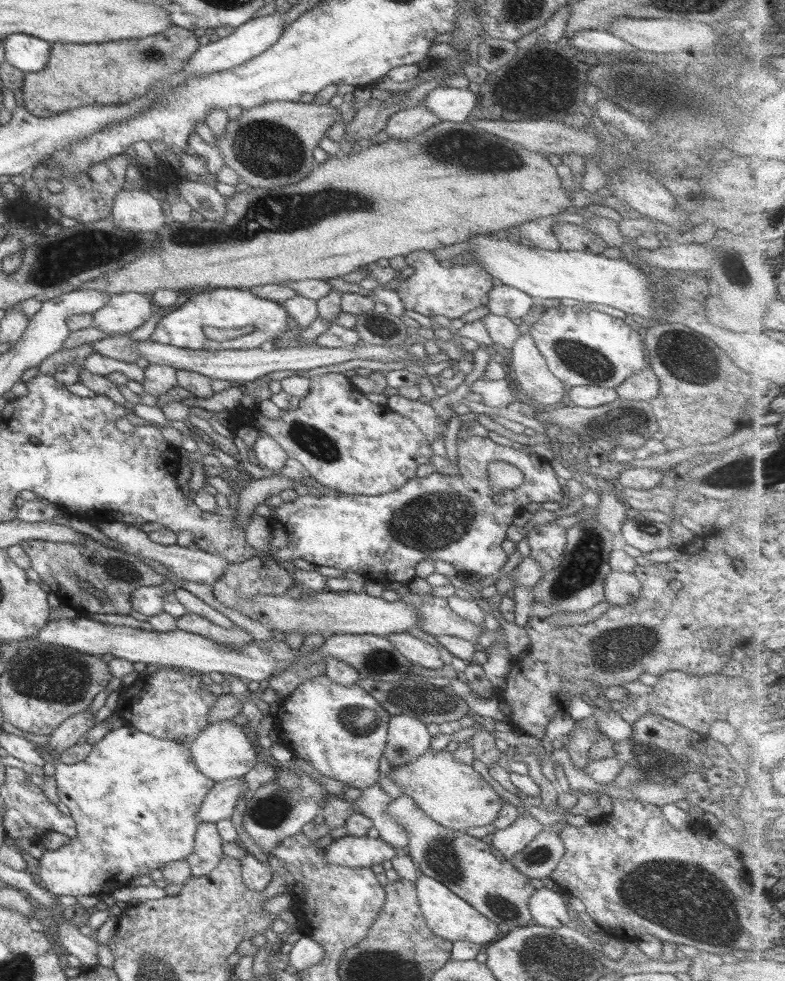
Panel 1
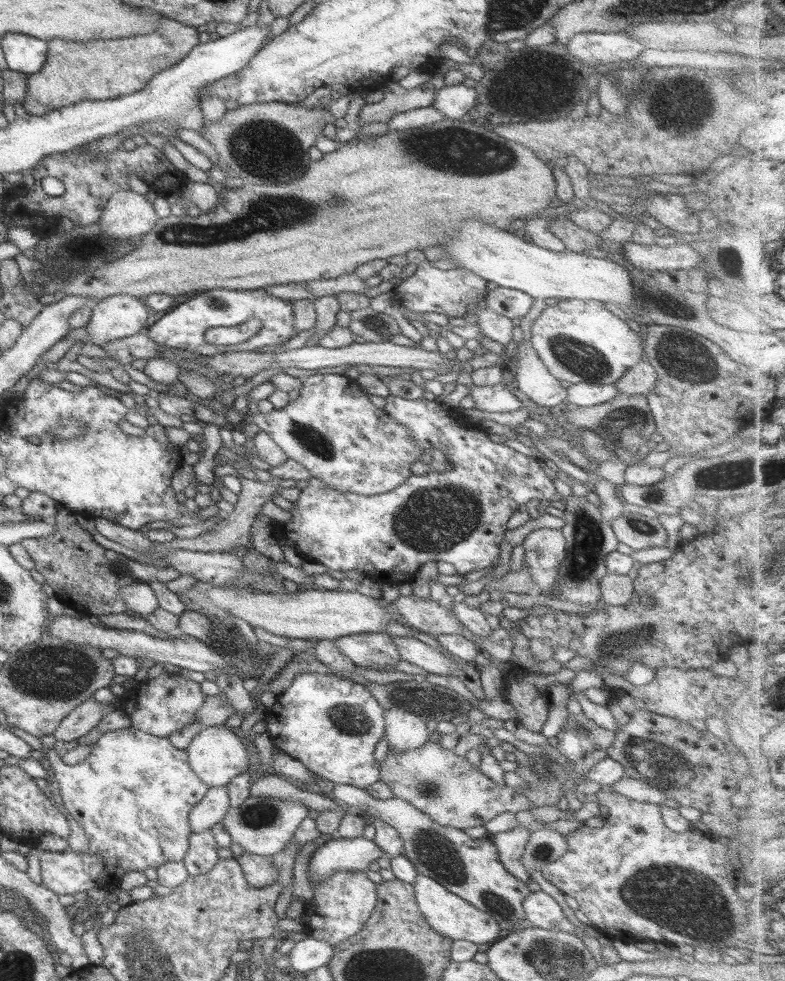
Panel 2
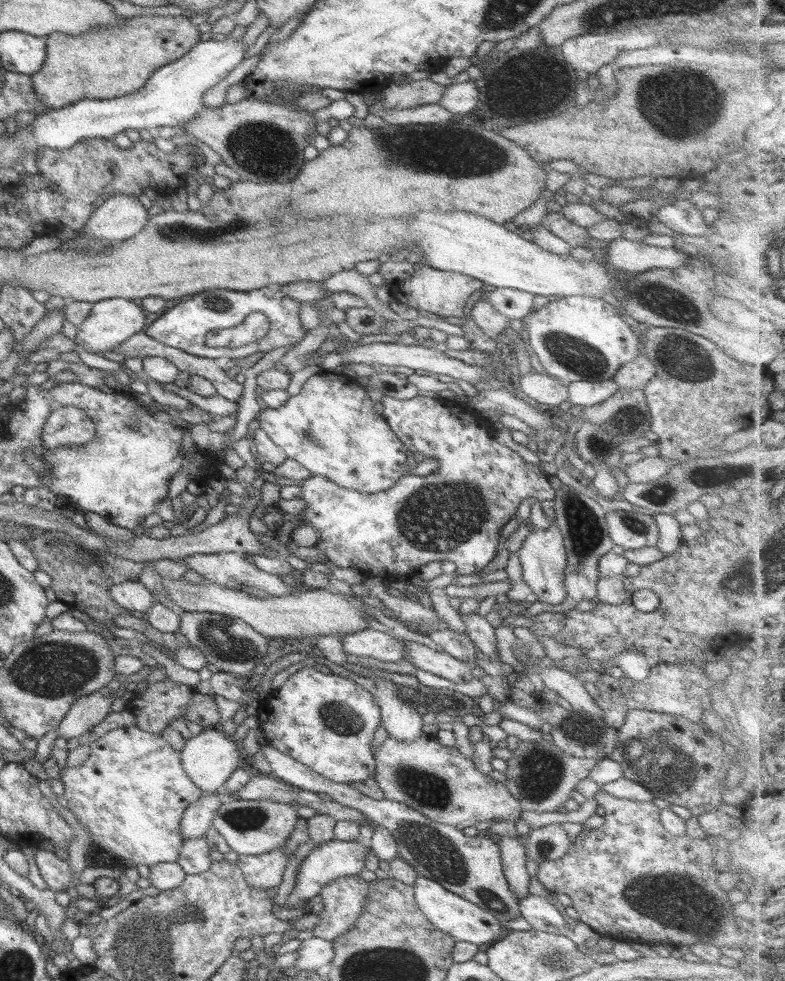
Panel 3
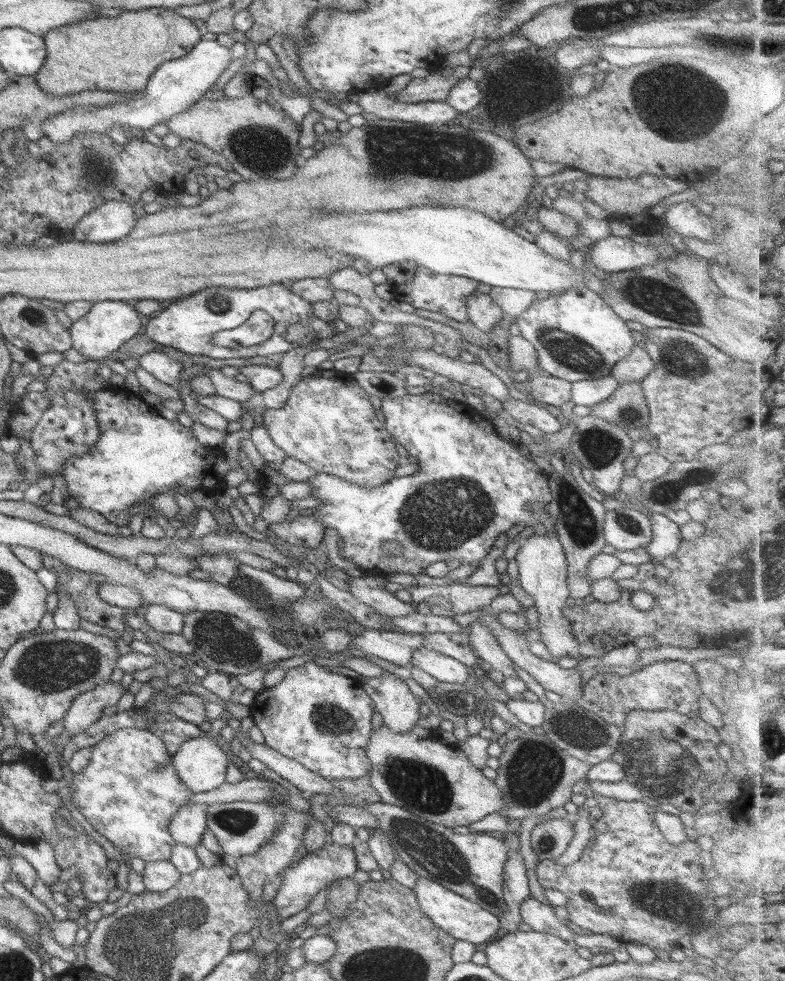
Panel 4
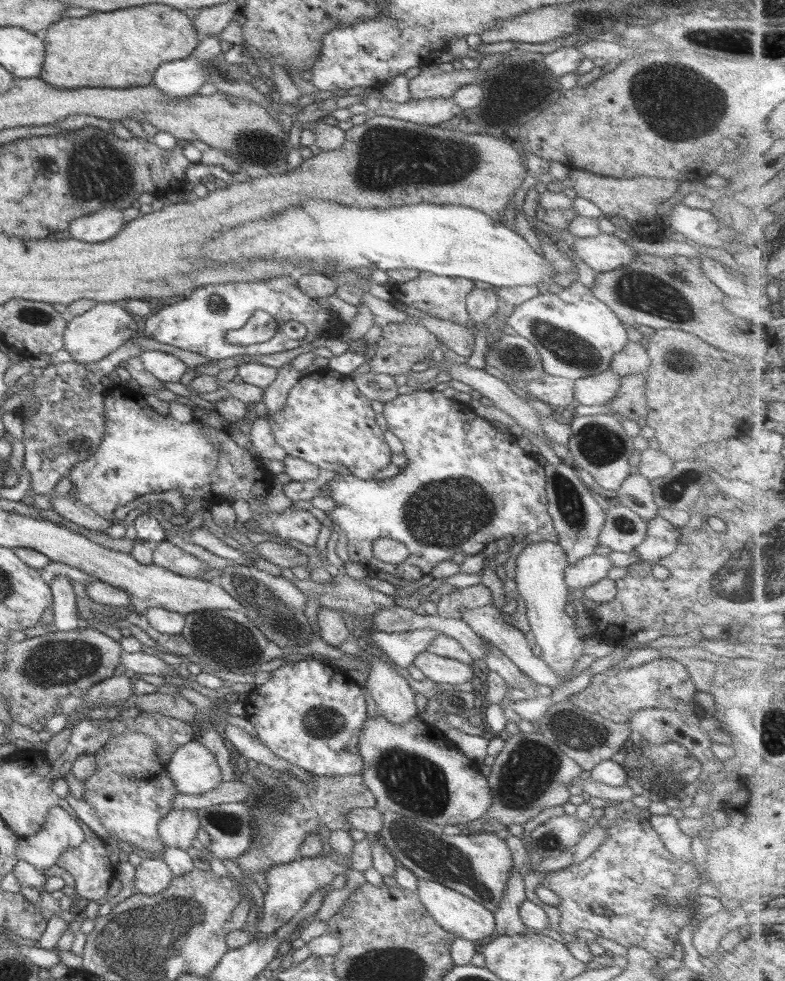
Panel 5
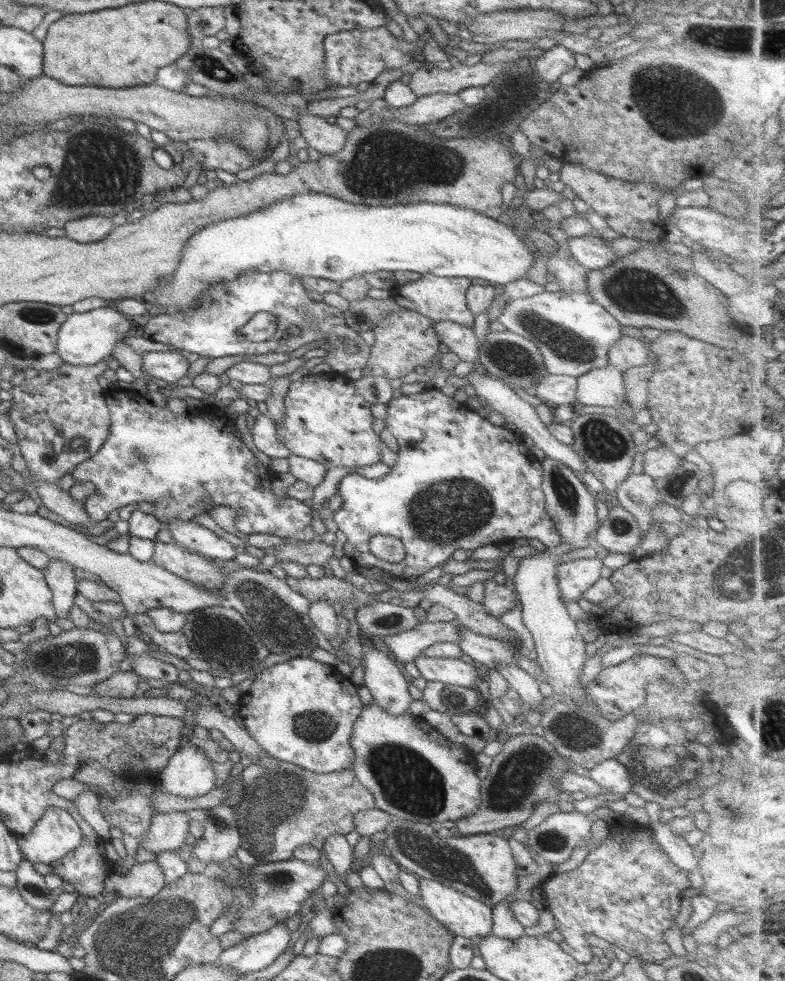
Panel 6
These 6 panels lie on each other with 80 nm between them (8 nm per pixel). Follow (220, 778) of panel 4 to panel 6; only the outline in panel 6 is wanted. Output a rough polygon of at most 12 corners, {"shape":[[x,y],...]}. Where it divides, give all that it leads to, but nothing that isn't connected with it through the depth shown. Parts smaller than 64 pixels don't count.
{"shape":[[179,747],[157,773],[162,792],[207,794],[215,774],[204,752]]}

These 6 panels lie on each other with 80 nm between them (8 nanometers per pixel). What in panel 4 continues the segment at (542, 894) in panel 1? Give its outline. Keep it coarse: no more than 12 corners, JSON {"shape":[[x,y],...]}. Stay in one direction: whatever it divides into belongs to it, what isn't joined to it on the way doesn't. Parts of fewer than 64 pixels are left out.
{"shape":[[529,896],[518,908],[532,931],[572,942],[577,934],[553,907]]}

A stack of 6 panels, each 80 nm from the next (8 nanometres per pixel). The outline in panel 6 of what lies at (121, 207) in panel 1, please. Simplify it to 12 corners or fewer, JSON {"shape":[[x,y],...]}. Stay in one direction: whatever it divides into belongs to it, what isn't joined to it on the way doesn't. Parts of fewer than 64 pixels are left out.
{"shape":[[89,216],[66,222],[65,237],[97,242],[114,229],[111,217]]}

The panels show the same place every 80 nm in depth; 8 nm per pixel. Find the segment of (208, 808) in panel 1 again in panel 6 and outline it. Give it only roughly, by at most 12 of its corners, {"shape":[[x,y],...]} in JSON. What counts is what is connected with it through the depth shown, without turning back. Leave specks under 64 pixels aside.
{"shape":[[186,812],[157,813],[138,846],[154,853],[186,846]]}

